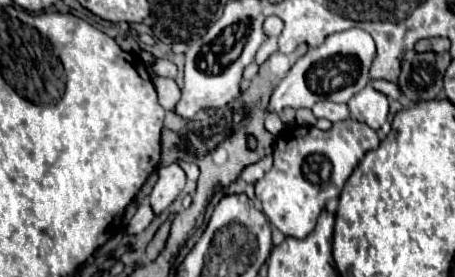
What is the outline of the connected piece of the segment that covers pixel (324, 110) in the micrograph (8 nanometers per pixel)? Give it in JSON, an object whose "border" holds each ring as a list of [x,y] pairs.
{"border":[[[319,101],[313,105],[313,115],[317,119],[325,117],[329,121],[341,121],[341,119],[347,119],[349,117],[349,109],[345,103],[333,103],[333,101]]]}

